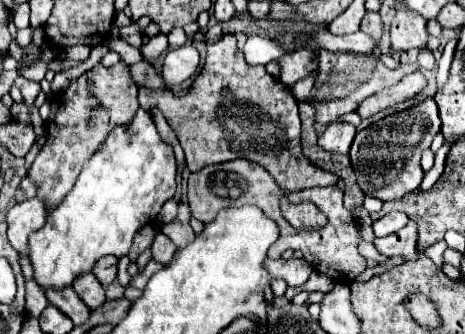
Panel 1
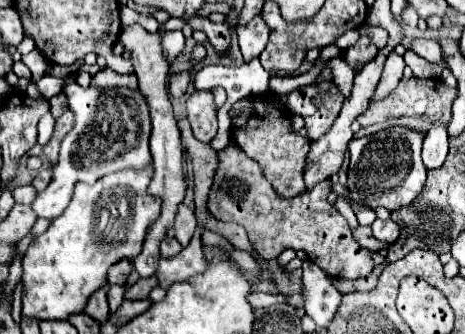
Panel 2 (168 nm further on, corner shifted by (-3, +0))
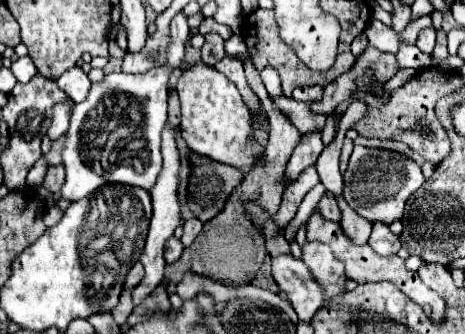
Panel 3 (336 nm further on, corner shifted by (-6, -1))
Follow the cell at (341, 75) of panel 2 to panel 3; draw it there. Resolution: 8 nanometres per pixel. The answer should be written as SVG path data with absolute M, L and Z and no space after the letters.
M330 113L327 116L326 124L324 129L322 130L322 141L324 143L324 147L327 147L329 143L332 141L334 137L334 126L335 126L335 118L334 114Z

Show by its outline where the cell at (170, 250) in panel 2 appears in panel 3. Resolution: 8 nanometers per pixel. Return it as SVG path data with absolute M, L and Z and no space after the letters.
M170 237L170 239L166 241L166 247L164 247L164 259L166 259L166 263L174 263L174 261L178 261L182 249L184 249L182 243L180 243L176 237Z

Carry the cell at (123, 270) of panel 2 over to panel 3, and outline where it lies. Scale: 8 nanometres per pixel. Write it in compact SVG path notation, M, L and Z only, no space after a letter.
M140 261L138 263L134 263L132 265L132 269L128 271L128 277L126 277L126 281L124 281L124 289L134 289L138 283L140 283L140 279L144 277L144 269L142 269L142 265L140 265Z

